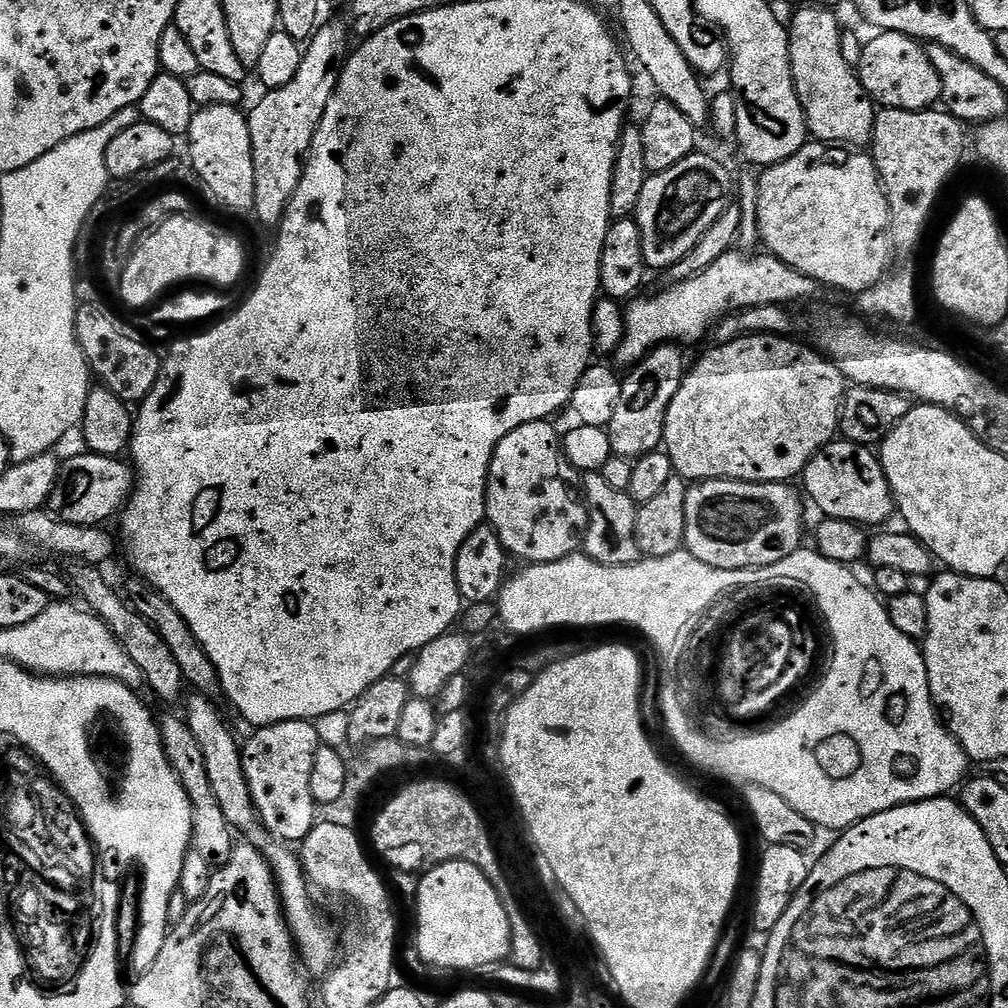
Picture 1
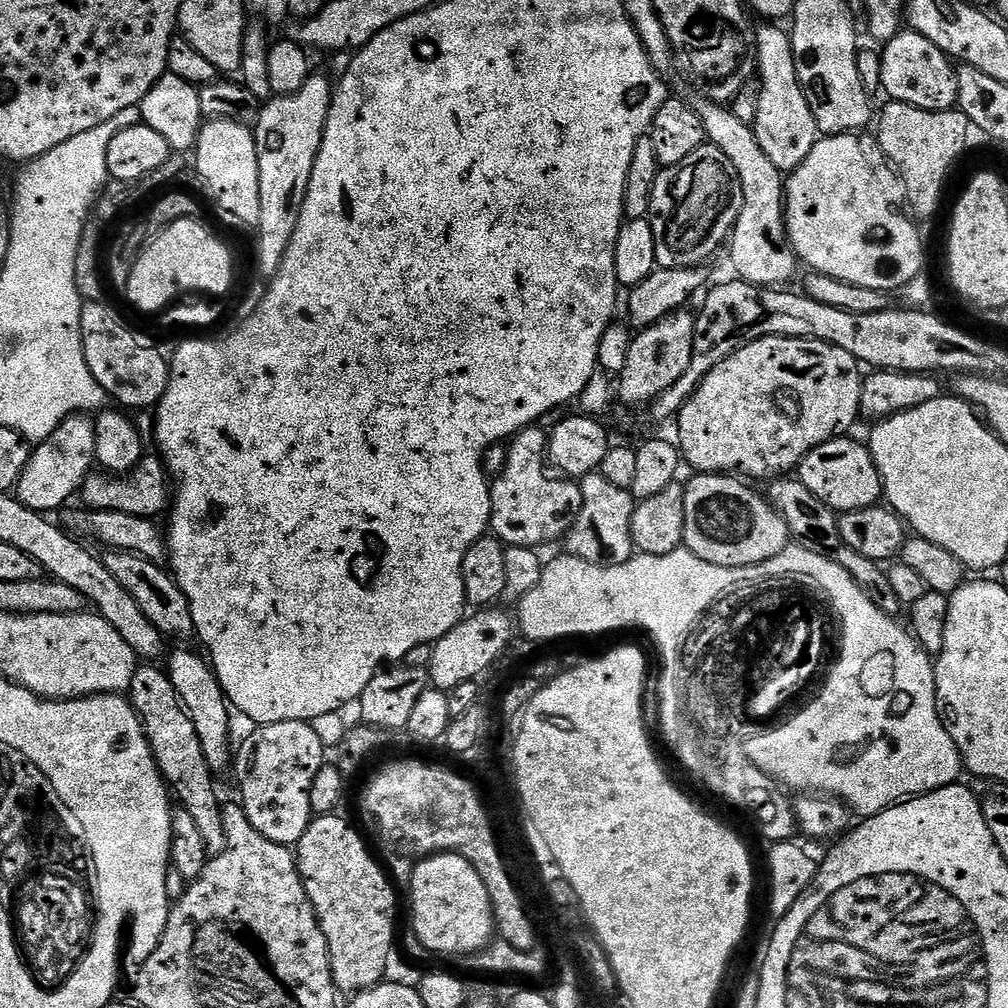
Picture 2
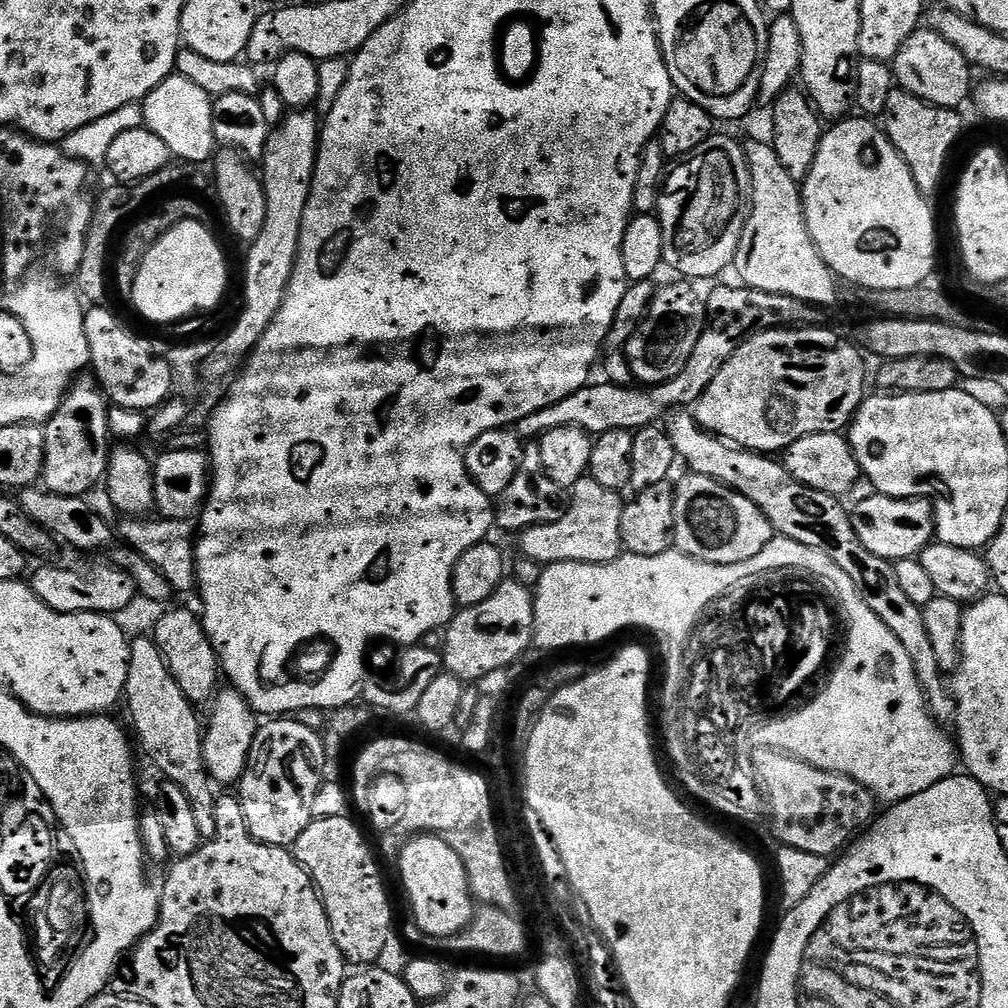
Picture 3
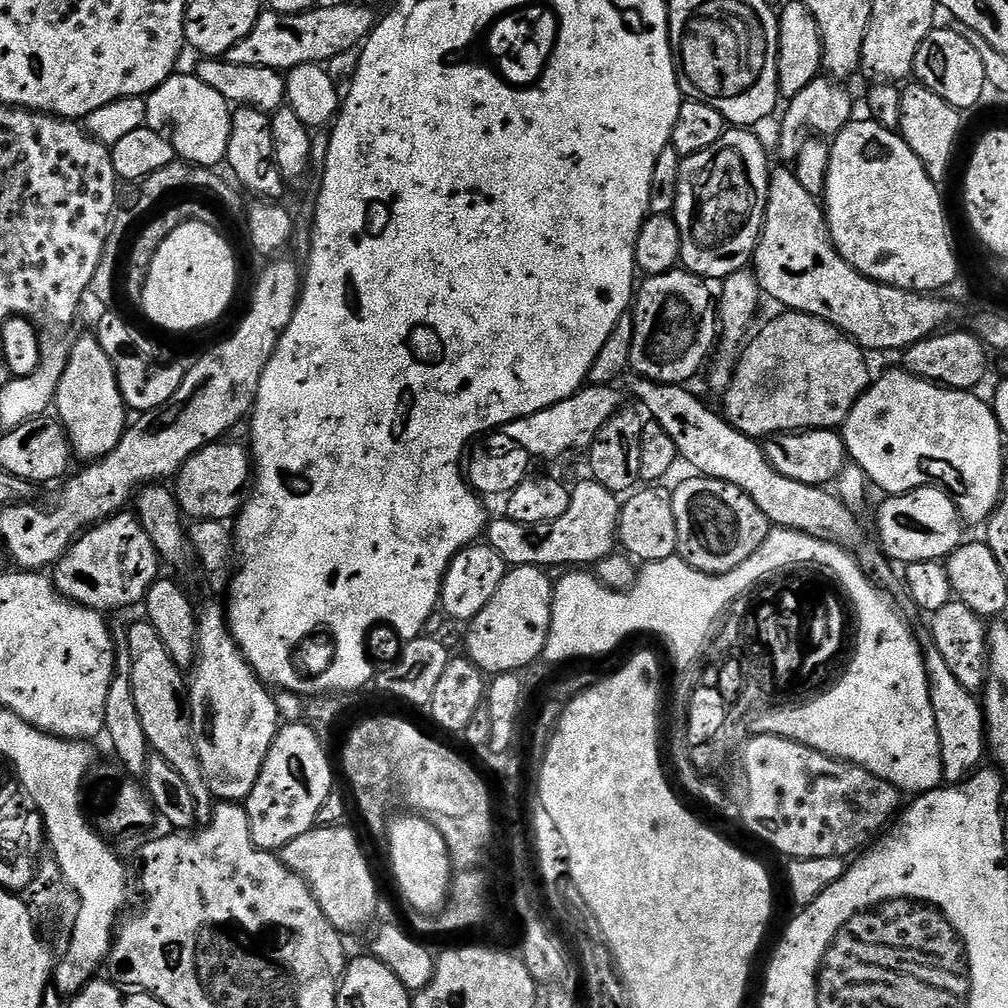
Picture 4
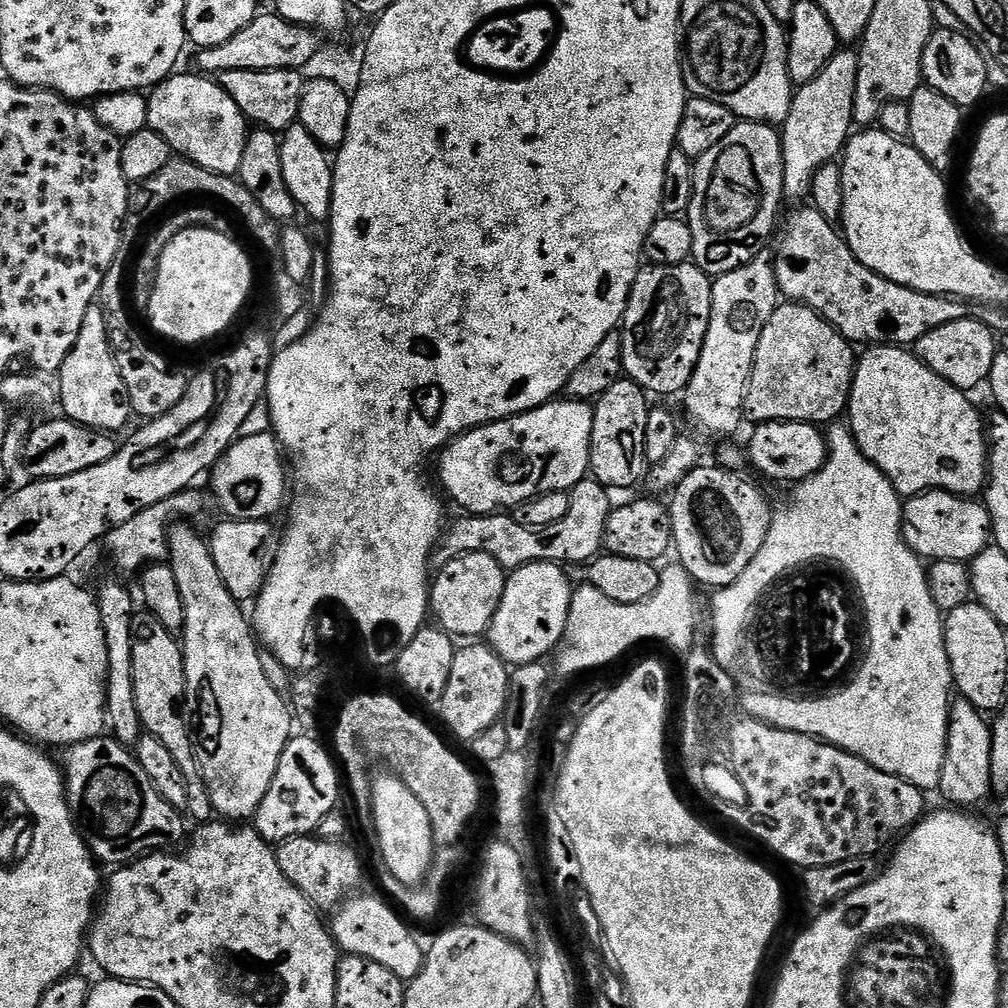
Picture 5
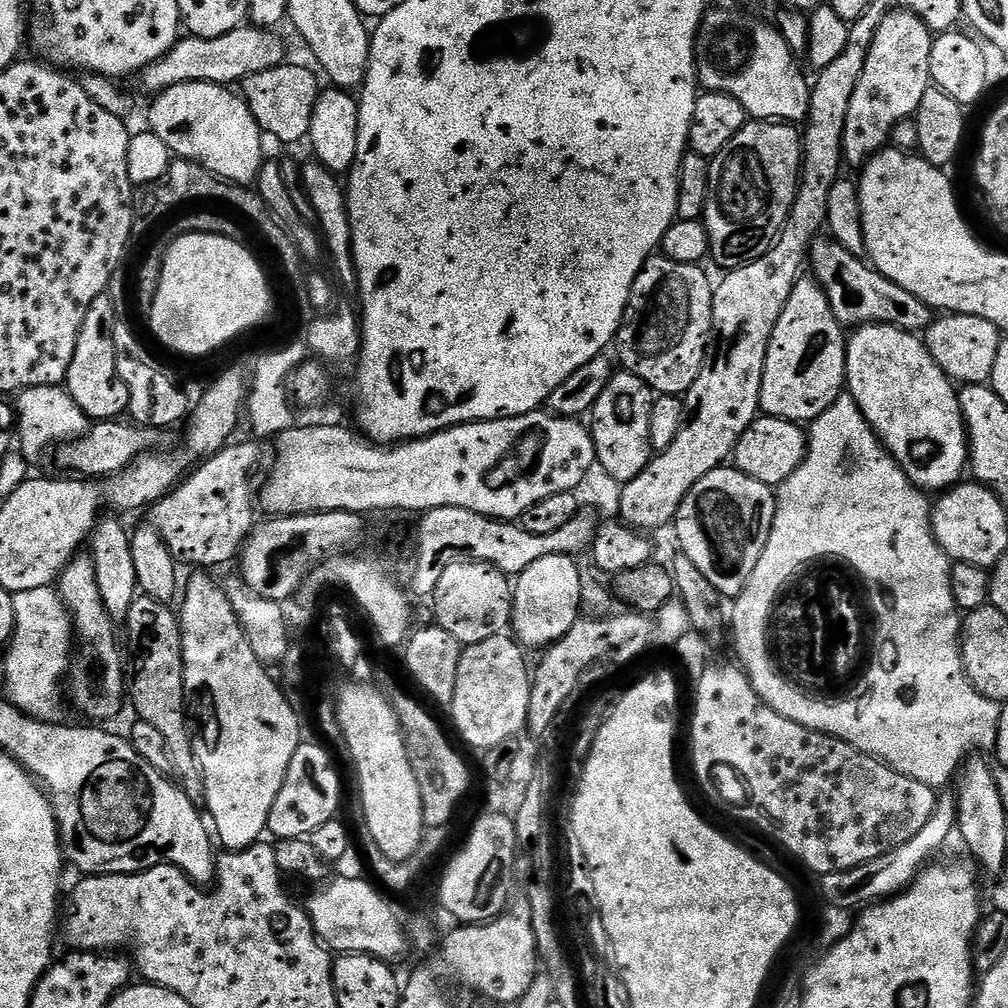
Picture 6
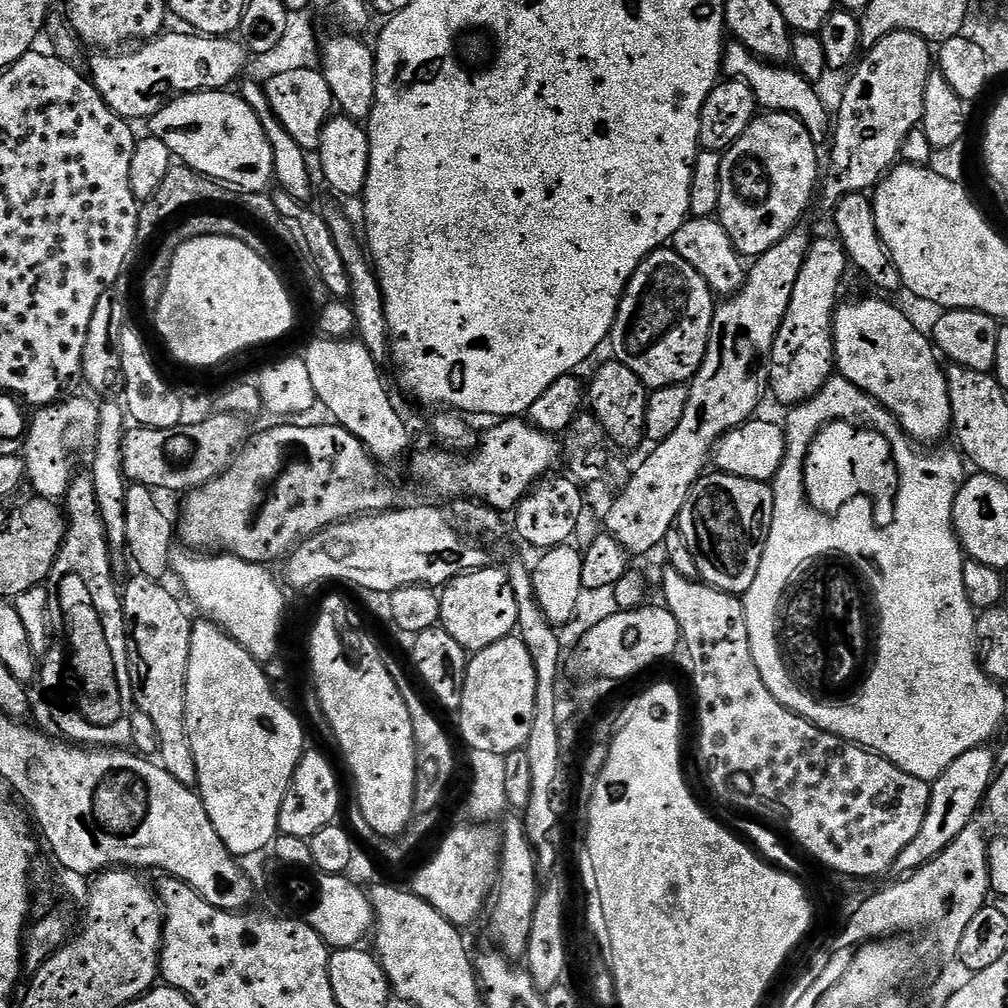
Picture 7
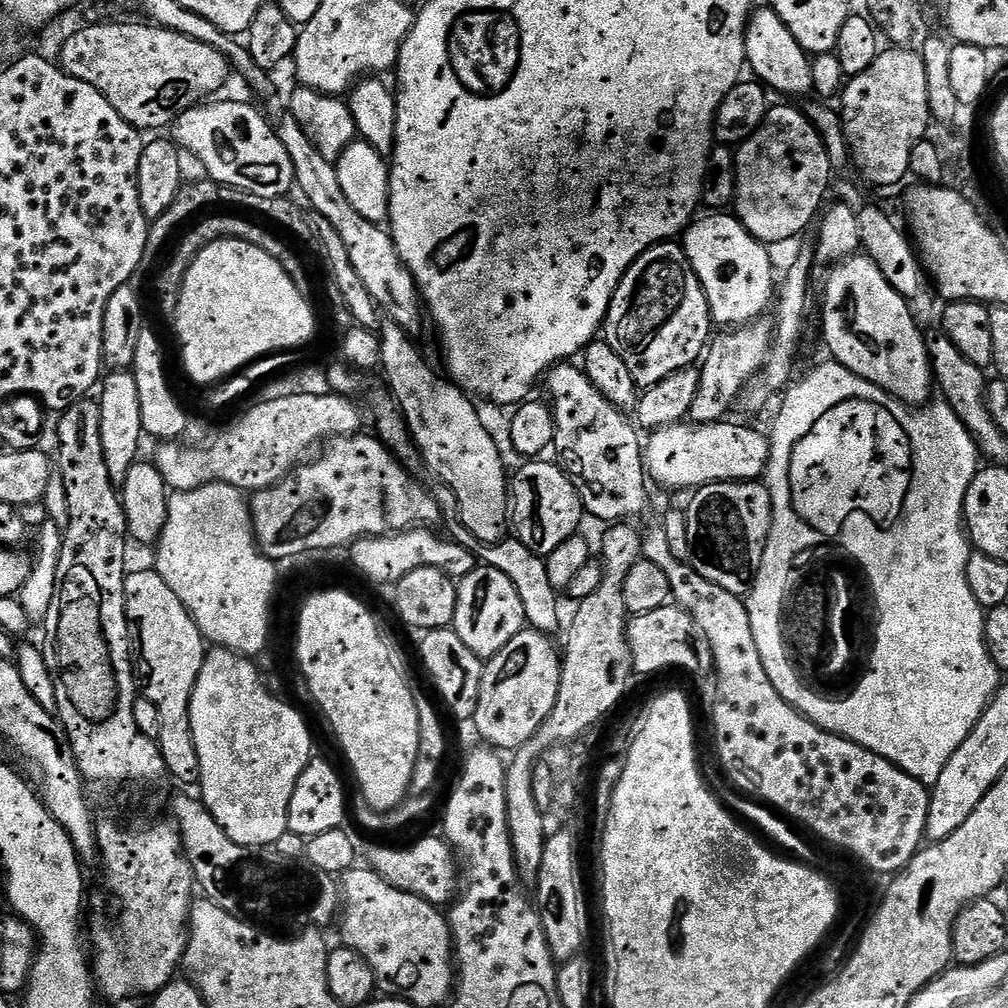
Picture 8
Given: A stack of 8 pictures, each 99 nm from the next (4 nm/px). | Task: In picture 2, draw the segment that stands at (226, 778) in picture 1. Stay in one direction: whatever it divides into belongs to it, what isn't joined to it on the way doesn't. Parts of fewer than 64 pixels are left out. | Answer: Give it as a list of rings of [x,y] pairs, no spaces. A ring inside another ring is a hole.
[[[176,648],[167,653],[166,671],[170,682],[174,682],[174,690],[184,704],[190,722],[194,722],[194,731],[198,734],[198,742],[202,742],[202,754],[206,754],[208,765],[213,773],[220,774],[224,767],[234,760],[234,744],[232,748],[232,716],[227,696],[216,677],[216,670],[203,655],[191,652],[188,648]]]

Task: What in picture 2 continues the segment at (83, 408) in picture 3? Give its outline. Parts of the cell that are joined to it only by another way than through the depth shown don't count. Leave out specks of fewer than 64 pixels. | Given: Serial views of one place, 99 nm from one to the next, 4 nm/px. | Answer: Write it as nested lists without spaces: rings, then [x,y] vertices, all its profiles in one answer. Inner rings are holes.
[[[84,414],[69,416],[58,426],[58,430],[54,430],[54,434],[39,441],[29,453],[28,462],[14,489],[16,499],[35,512],[50,514],[52,510],[63,509],[67,505],[65,503],[83,487],[85,478],[95,465],[95,455],[93,421]]]

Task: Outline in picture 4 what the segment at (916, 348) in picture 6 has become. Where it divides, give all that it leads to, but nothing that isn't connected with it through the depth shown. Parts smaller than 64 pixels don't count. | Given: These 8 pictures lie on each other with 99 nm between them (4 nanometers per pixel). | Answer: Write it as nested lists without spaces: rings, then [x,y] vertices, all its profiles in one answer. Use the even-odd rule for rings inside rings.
[[[896,366],[893,372],[884,372],[880,377],[873,379],[868,385],[868,389],[858,398],[858,402],[850,410],[850,414],[845,418],[842,425],[842,435],[844,438],[844,451],[849,459],[861,470],[865,476],[876,487],[884,491],[888,496],[901,496],[907,492],[912,492],[916,488],[926,488],[935,486],[944,489],[952,496],[952,501],[956,504],[961,517],[966,518],[969,525],[983,525],[988,517],[996,511],[996,506],[1000,502],[1000,492],[1006,487],[1004,480],[1004,440],[1005,433],[1000,430],[1000,423],[992,413],[991,403],[982,401],[976,397],[977,393],[972,390],[961,390],[959,388],[946,388],[939,384],[929,384],[927,380],[919,380],[916,376],[905,372],[903,367]]]

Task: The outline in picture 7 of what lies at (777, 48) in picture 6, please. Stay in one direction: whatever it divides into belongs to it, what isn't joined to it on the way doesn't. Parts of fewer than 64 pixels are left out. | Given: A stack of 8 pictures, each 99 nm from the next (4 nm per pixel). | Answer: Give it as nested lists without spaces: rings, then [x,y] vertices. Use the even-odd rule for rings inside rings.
[[[735,42],[729,43],[724,49],[722,72],[727,79],[746,82],[750,90],[754,90],[756,103],[761,109],[769,112],[789,112],[800,119],[802,126],[810,130],[817,142],[827,141],[833,131],[834,120],[830,115],[830,108],[828,112],[823,98],[816,93],[817,85],[807,80],[801,72],[784,67],[788,66],[777,66],[775,63],[761,60],[749,48]]]

